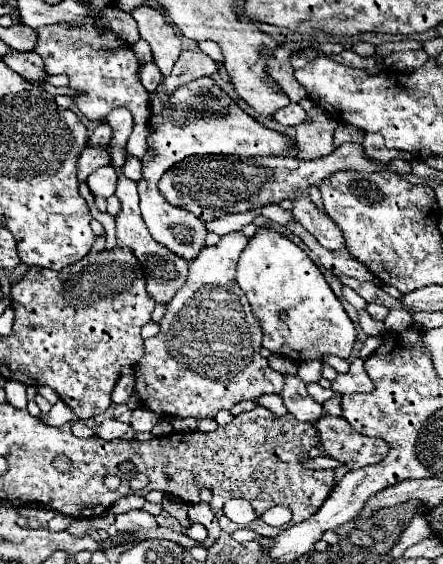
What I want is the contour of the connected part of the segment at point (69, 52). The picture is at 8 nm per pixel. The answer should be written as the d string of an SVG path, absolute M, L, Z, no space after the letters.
M95 17L85 19L85 25L67 27L67 25L51 25L37 29L39 41L35 53L45 61L45 69L49 75L65 73L71 79L73 89L81 89L79 97L73 97L75 105L89 119L105 119L115 107L129 107L135 119L133 133L129 136L127 150L135 157L143 157L147 153L147 135L149 135L149 93L139 83L139 63L131 47L119 41L113 33L101 33L95 27Z

